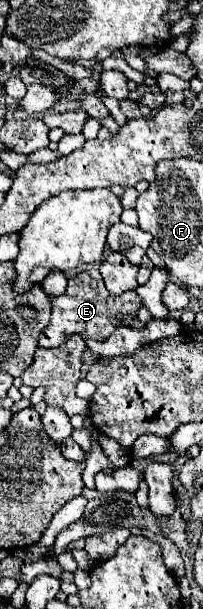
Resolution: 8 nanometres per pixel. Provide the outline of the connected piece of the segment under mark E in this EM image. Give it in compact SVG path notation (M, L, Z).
M88 269L70 277L66 291L62 295L54 295L50 301L52 319L40 335L40 347L58 347L72 333L80 333L84 339L106 339L116 327L130 325L142 305L136 291L126 291L124 295L108 293L98 269Z

